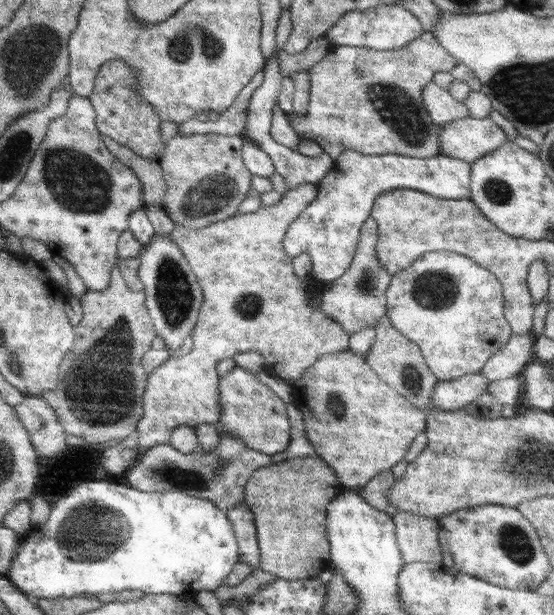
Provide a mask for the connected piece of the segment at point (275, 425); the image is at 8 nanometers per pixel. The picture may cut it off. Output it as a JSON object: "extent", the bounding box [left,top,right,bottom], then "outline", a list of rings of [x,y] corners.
{"extent":[219,366,290,456],"outline":[[[235,366],[226,376],[219,377],[219,431],[236,435],[247,446],[268,456],[280,455],[290,444],[290,421],[285,403],[267,384],[251,372]]]}

